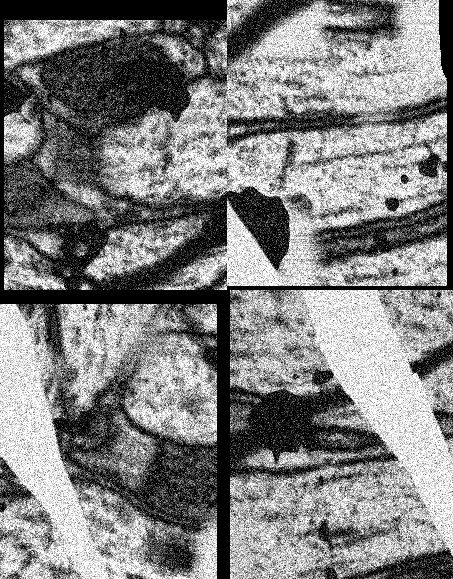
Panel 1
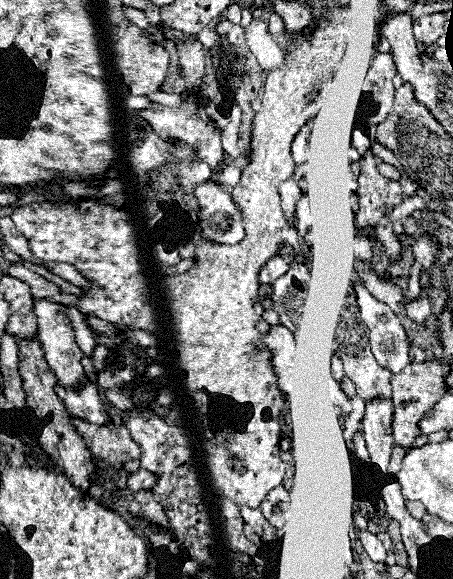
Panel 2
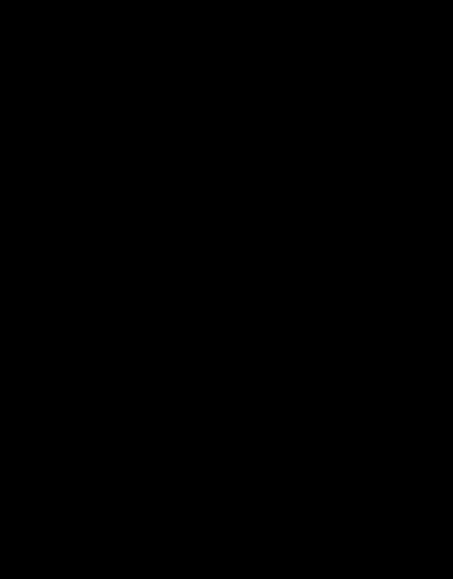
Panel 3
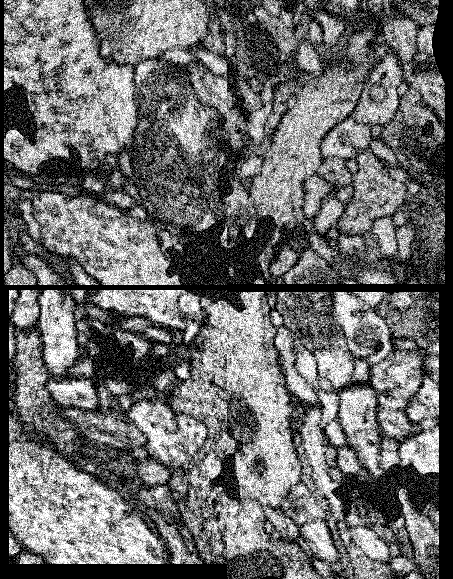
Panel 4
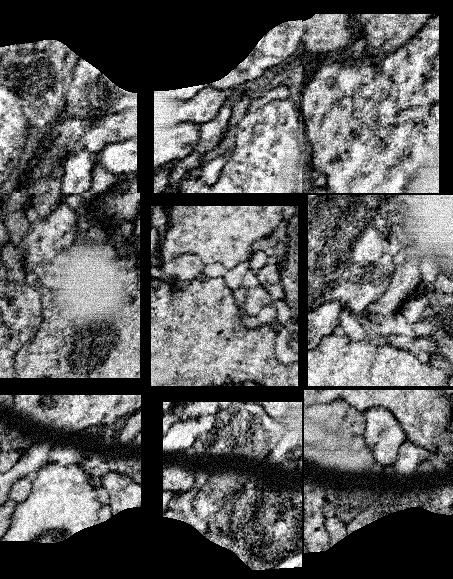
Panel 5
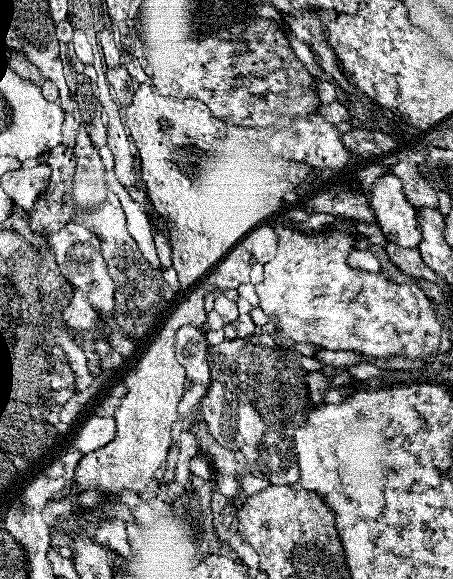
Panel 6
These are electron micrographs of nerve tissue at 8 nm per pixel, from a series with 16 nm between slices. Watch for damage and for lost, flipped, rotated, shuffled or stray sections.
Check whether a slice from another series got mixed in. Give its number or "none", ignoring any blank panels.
1

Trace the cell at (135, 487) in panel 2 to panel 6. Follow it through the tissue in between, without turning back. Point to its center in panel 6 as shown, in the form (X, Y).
(335, 112)

